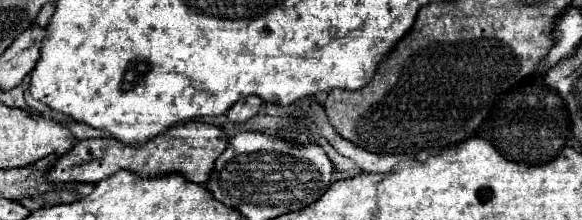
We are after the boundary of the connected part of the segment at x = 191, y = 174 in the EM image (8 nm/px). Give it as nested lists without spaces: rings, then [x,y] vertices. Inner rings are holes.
[[[188,121],[178,123],[170,127],[166,133],[154,137],[152,141],[136,147],[120,145],[120,141],[106,137],[106,139],[84,139],[78,141],[60,161],[56,163],[56,169],[52,169],[50,179],[52,181],[90,181],[98,183],[110,175],[114,175],[120,169],[134,171],[142,177],[158,175],[158,173],[182,173],[188,181],[206,185],[208,177],[212,173],[214,161],[218,155],[226,149],[228,137],[220,127],[214,127],[210,123],[202,121]]]

